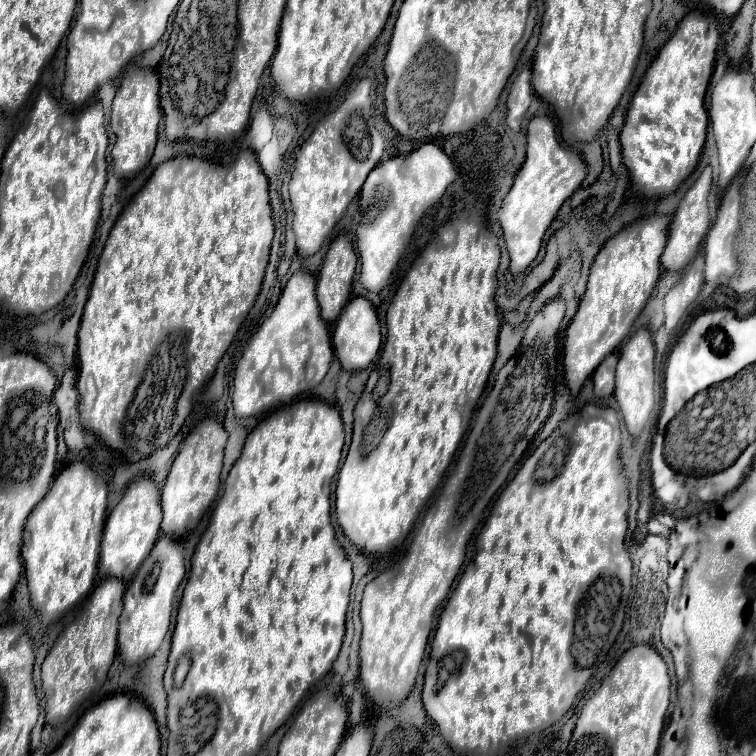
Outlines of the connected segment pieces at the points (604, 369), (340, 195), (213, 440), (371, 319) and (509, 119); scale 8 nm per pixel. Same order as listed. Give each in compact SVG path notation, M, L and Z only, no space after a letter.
M610 354L606 356L606 360L602 360L602 364L596 368L592 380L594 380L594 394L598 398L608 398L614 392L614 370L618 364L618 354Z
M360 80L356 88L350 92L350 96L326 118L318 122L310 138L300 146L294 162L294 172L290 180L290 202L292 202L292 212L294 212L294 236L296 236L296 248L302 258L308 258L316 254L324 242L324 238L330 234L334 224L342 218L344 210L348 204L358 196L366 176L370 170L380 162L384 146L372 146L372 102L370 102L370 80Z
M204 418L194 426L194 430L184 438L178 456L172 462L172 468L168 472L166 484L162 488L162 532L172 536L186 536L196 528L204 512L210 508L218 494L220 484L220 470L222 470L222 458L224 458L224 446L226 446L228 434L220 420L216 418Z
M352 298L346 306L344 312L340 314L340 320L336 320L336 328L332 334L332 346L334 352L342 364L344 370L364 370L368 364L376 358L378 350L382 344L382 334L380 334L380 324L378 316L372 308L372 304L366 298Z
M526 64L520 74L514 78L512 86L510 86L510 94L508 94L508 100L506 100L506 124L518 132L520 130L520 120L524 116L524 112L528 110L530 106L530 100L532 100L532 84L530 84L530 66Z

